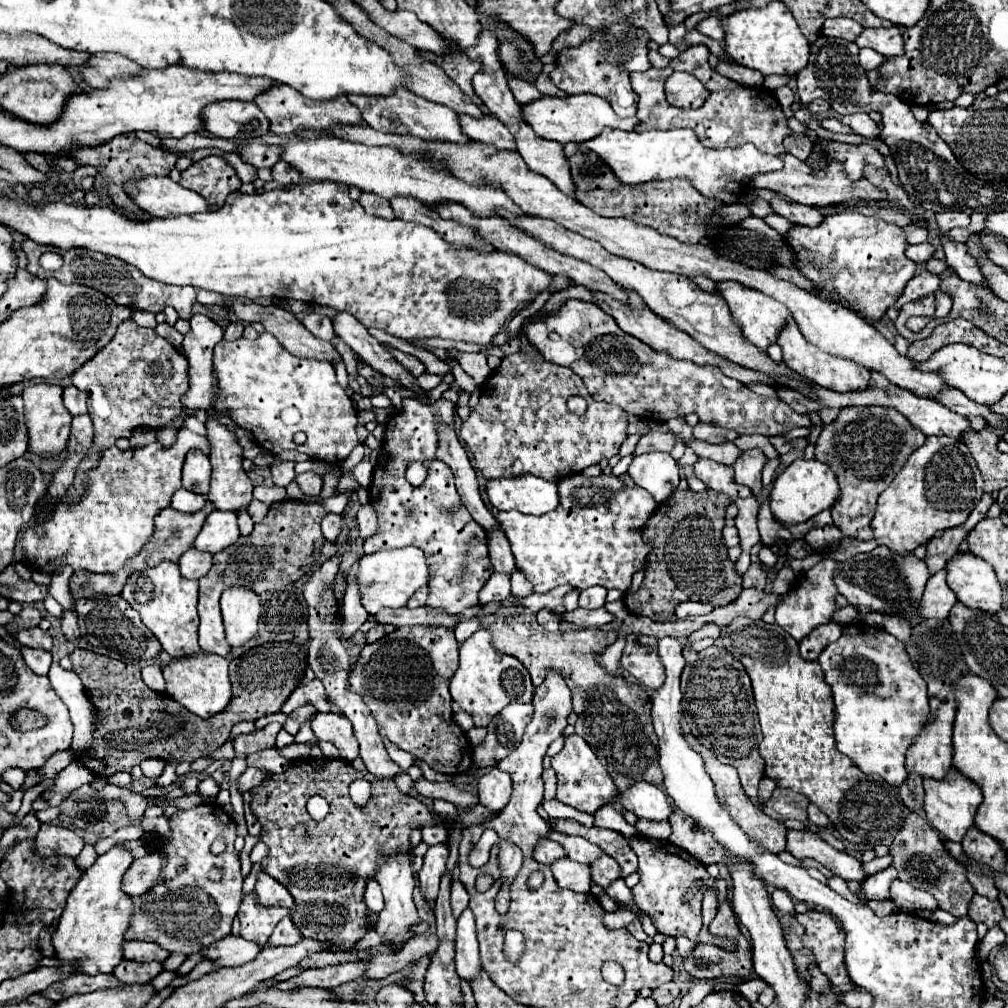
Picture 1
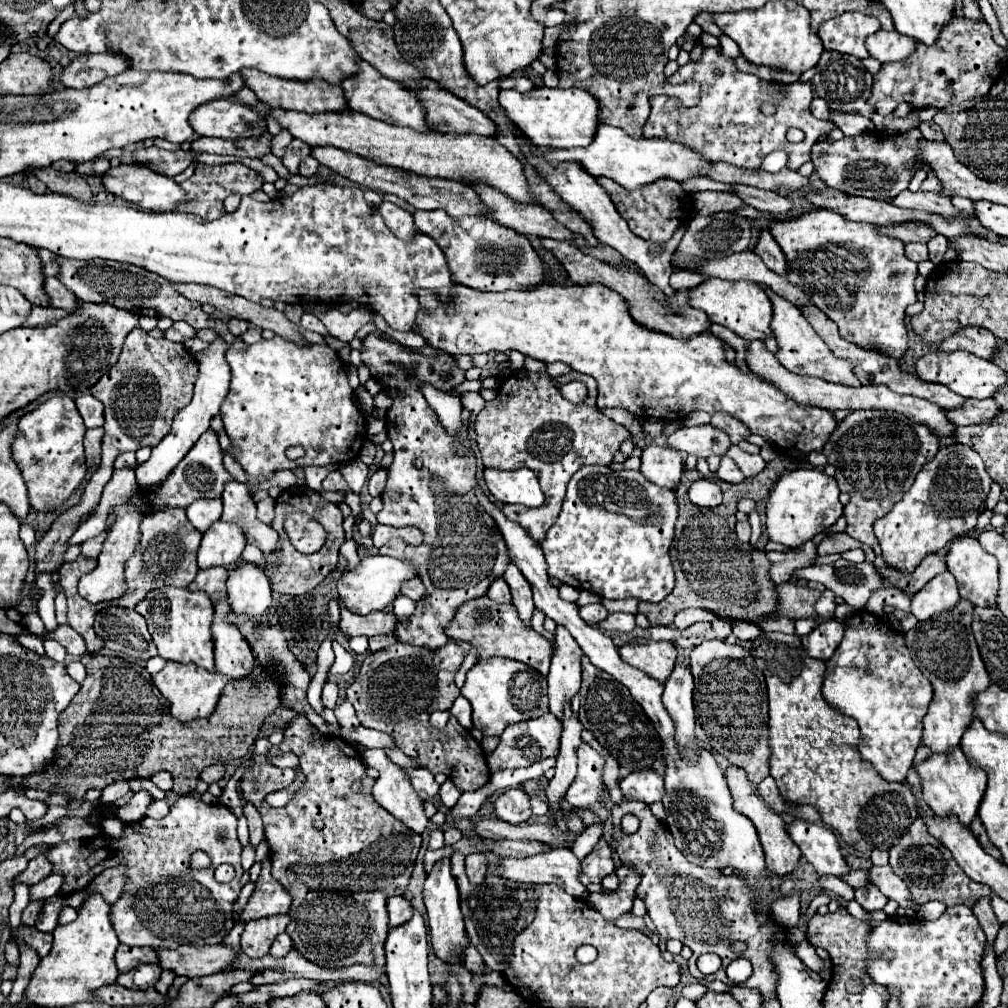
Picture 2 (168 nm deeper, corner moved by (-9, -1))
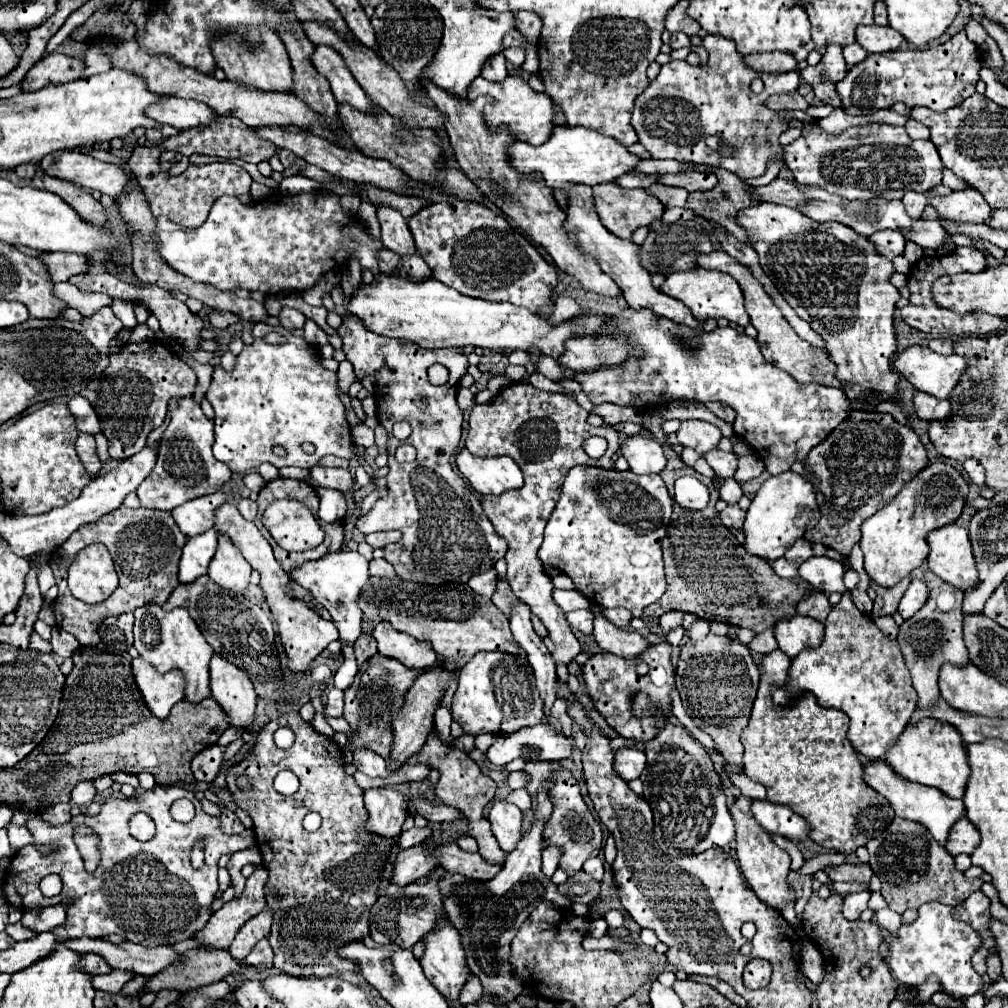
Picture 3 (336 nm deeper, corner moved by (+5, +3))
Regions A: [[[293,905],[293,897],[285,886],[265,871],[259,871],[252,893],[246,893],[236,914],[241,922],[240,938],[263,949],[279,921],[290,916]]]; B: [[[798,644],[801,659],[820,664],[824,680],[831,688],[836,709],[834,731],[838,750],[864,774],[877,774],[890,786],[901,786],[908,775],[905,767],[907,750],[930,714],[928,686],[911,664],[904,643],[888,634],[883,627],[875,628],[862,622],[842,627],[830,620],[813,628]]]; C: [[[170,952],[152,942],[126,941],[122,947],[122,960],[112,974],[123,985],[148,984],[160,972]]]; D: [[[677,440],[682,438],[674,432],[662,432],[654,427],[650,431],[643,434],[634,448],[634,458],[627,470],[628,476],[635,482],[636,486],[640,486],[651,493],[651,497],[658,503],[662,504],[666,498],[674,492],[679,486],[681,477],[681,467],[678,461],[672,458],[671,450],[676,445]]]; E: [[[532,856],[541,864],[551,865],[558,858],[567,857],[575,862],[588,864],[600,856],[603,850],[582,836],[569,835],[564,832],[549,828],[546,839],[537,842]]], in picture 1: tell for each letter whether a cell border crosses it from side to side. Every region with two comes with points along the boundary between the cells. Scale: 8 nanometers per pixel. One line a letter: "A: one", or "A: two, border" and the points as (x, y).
A: two, border (251, 893), (258, 904), (264, 906), (286, 906), (289, 909)
B: two, border (842, 627), (840, 635), (820, 652), (816, 660)
C: two, border (124, 960), (156, 960), (161, 963)
D: two, border (669, 452), (653, 450), (634, 455)
E: two, border (546, 839), (555, 841), (567, 856)

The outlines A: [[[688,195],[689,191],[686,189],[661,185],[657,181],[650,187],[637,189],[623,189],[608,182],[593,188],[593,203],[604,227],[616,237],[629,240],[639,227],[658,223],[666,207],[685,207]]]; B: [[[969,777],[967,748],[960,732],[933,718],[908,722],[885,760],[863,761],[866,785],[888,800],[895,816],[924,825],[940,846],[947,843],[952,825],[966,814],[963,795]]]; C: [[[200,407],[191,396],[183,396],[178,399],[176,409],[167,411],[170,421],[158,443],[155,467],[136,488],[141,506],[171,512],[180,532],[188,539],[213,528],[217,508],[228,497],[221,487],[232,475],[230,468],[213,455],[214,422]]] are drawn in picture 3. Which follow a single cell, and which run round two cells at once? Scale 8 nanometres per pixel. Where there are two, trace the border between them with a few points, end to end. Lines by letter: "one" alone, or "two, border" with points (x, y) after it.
A: two, border (643, 190), (654, 195), (663, 204), (664, 208)
B: two, border (885, 760), (903, 778), (918, 782), (921, 785), (935, 787), (951, 798), (962, 800)
C: two, border (220, 490), (183, 502), (171, 512)

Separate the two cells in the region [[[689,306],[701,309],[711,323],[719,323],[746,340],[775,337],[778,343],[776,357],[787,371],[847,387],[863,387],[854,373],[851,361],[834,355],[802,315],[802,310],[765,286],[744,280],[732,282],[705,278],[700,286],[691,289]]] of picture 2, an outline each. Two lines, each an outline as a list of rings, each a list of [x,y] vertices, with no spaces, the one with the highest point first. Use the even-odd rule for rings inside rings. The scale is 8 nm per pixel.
[[[705,278],[700,286],[691,289],[689,306],[701,309],[711,323],[719,323],[746,340],[765,340],[774,335],[771,328],[772,301],[763,286],[757,283]]]
[[[763,286],[766,294],[770,297],[773,305],[773,316],[771,328],[774,333],[778,347],[776,357],[787,371],[792,371],[797,375],[808,375],[818,377],[830,383],[846,385],[847,387],[863,387],[859,382],[857,375],[854,373],[853,364],[848,359],[842,359],[834,355],[834,352],[819,338],[818,333],[814,331],[806,317],[802,315],[802,310],[792,305],[790,301],[780,297],[777,293]]]

